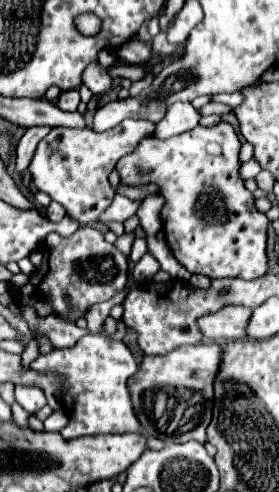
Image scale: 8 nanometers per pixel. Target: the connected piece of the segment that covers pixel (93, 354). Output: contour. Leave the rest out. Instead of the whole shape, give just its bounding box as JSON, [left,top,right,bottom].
[31,334,141,440]

